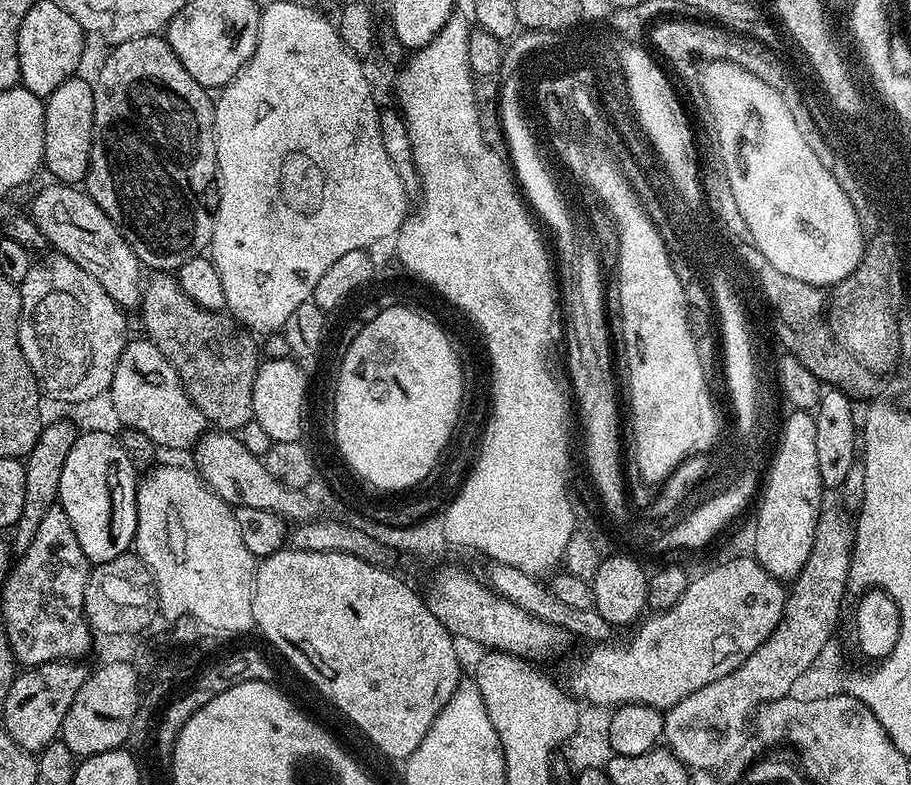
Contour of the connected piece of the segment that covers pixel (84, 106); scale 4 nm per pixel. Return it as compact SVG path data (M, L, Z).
M71 76L58 90L44 100L44 162L43 167L53 181L79 185L88 174L88 155L92 149L92 115L94 94L92 84Z

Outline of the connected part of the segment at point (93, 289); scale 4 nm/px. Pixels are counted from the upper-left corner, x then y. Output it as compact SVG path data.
M59 254L37 259L18 287L22 298L18 342L41 389L56 400L65 400L68 406L107 393L112 386L114 366L118 366L118 358L130 339L125 309L116 304L78 262Z

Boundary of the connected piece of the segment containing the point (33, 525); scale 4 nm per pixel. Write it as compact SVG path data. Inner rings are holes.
M71 419L56 420L53 424L45 423L40 429L40 437L35 446L25 457L26 472L26 495L25 505L22 506L21 517L12 529L13 540L10 546L15 555L26 552L28 546L34 540L34 535L38 532L39 523L42 522L43 515L50 510L50 506L57 503L60 492L60 482L63 463L70 452L78 435L78 428Z

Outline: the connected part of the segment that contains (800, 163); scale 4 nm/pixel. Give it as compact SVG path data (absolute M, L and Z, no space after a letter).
M709 60L701 68L704 69L700 72L700 92L716 123L716 140L724 159L722 171L729 180L738 212L749 227L753 243L779 273L825 290L841 284L854 274L864 256L865 227L834 174L818 162L818 154L802 138L793 110L783 100L783 91L766 86L762 78L728 60Z

